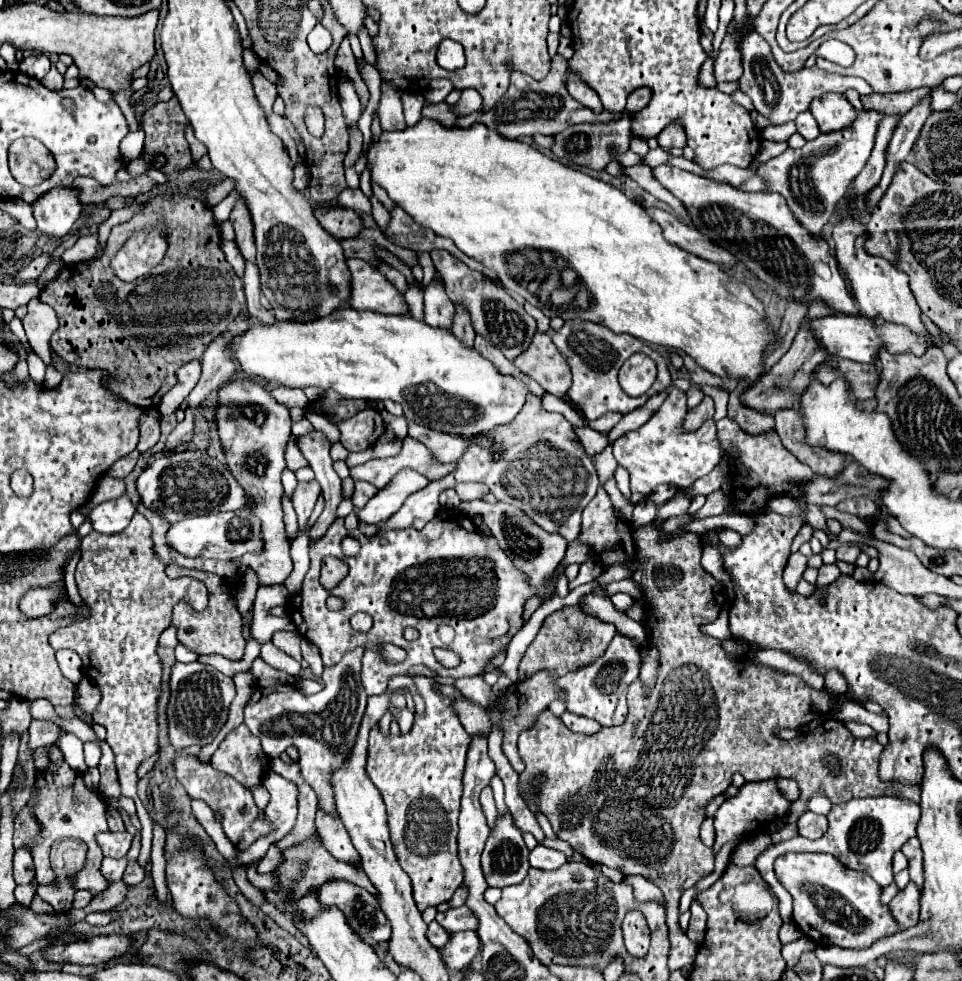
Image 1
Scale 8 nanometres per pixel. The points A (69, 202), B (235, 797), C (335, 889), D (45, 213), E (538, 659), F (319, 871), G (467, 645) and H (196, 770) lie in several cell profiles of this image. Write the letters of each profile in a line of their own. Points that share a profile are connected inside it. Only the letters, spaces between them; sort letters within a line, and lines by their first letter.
A D
B H
C
E
F
G

